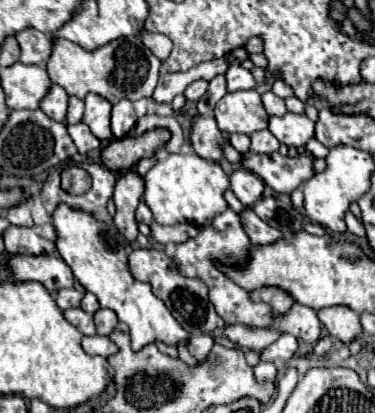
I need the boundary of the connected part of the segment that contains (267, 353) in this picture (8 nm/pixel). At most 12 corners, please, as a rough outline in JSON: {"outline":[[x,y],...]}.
{"outline":[[283,334],[259,352],[261,362],[287,362],[297,338]]}

